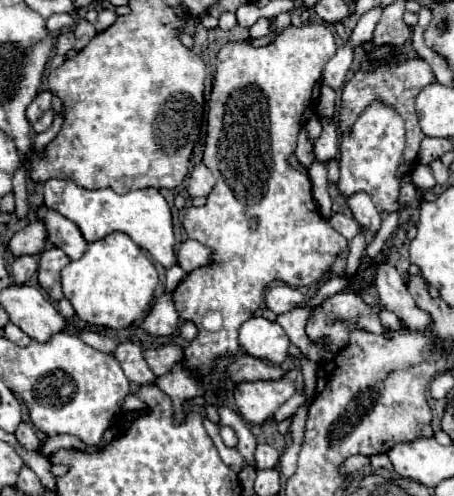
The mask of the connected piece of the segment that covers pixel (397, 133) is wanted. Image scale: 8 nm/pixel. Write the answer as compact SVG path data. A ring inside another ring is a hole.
M375 101L365 109L365 113L357 119L353 125L353 131L345 137L341 137L341 177L339 177L339 191L349 197L349 193L365 191L373 197L373 203L379 211L395 211L397 195L403 179L395 177L395 169L401 161L401 153L405 149L405 125L401 117L395 113L395 109L389 109L387 105L381 105L381 101Z

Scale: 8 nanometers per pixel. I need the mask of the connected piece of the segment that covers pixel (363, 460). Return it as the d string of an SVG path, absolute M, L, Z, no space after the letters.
M353 455L353 457L349 457L349 461L345 461L341 473L347 475L347 473L353 473L353 471L359 471L365 465L369 465L369 457L365 457L365 455Z

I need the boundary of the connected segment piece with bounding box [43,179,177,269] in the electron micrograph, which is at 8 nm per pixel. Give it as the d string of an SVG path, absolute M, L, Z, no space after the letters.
M51 179L43 185L43 195L45 195L45 207L55 209L63 217L77 223L83 237L89 243L99 241L107 233L121 231L129 235L141 249L145 249L165 269L177 263L171 209L165 197L157 189L147 187L147 189L127 191L119 195L113 189L83 189L69 179Z

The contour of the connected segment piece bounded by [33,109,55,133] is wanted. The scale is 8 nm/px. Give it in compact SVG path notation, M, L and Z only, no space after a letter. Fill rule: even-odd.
M47 109L47 111L37 119L37 123L33 123L33 129L35 129L37 133L47 131L49 125L51 125L51 121L53 121L53 117L55 117L55 111L53 111L53 109Z

